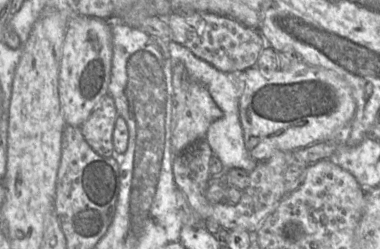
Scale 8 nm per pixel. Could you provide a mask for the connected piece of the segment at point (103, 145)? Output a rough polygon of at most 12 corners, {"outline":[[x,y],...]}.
{"outline":[[107,94],[80,126],[100,156],[113,156],[117,117]]}

